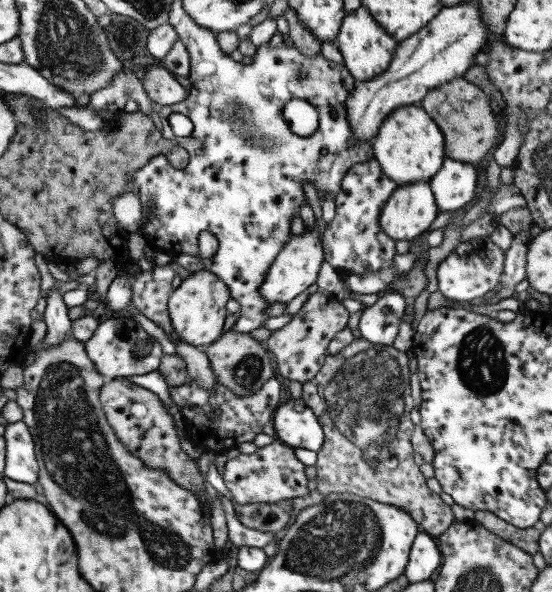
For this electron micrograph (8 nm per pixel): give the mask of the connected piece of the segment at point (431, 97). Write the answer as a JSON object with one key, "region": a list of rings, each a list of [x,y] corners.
{"region":[[[454,78],[432,88],[418,102],[443,135],[443,152],[450,158],[467,164],[474,164],[498,145],[496,137],[502,133],[502,124],[492,112],[486,94],[464,78]]]}

